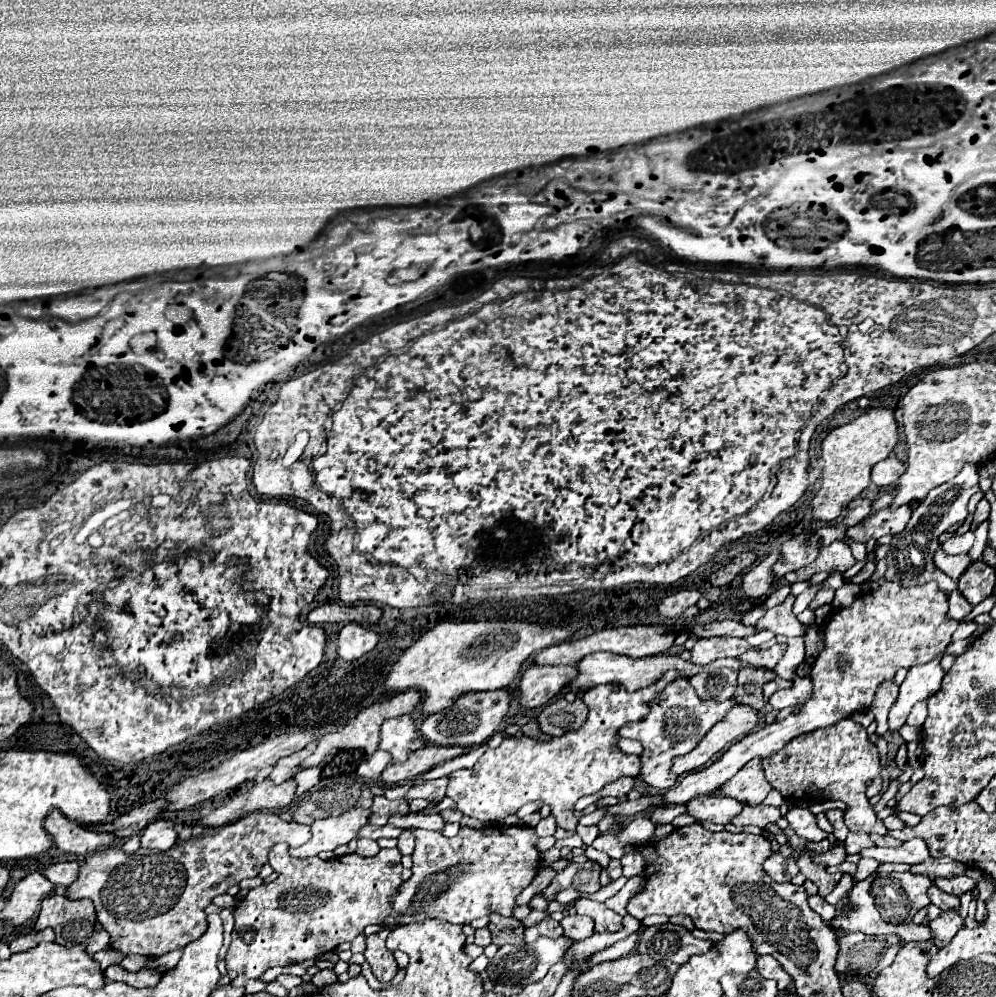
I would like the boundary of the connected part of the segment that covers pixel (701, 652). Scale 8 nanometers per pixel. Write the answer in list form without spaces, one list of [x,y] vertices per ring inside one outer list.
[[[712,637],[712,639],[698,639],[694,649],[690,651],[690,661],[696,665],[708,665],[714,659],[720,657],[738,657],[744,651],[748,651],[750,645],[746,639],[738,637]]]

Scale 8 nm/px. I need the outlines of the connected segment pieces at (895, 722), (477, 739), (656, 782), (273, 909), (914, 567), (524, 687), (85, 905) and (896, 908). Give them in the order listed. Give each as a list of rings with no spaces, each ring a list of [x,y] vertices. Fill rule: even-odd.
[[[940,657],[926,665],[916,665],[908,669],[908,677],[900,685],[900,695],[888,715],[890,731],[898,731],[906,723],[906,717],[916,701],[922,701],[940,689],[942,677],[944,671],[940,667]]]
[[[504,689],[488,691],[488,693],[464,693],[464,697],[456,701],[456,705],[450,705],[440,713],[428,715],[420,725],[420,735],[424,737],[426,743],[432,745],[460,745],[460,747],[480,745],[498,731],[498,725],[504,719],[508,705],[510,705],[510,695]]]
[[[676,679],[672,681],[652,703],[652,711],[648,717],[636,723],[626,723],[620,729],[620,737],[636,739],[642,743],[642,779],[654,787],[654,789],[668,789],[676,785],[676,775],[670,773],[672,759],[678,755],[686,755],[696,747],[696,743],[708,733],[708,729],[724,719],[726,711],[736,705],[736,701],[726,699],[726,701],[704,701],[696,695],[692,685],[686,679]]]
[[[278,843],[268,853],[272,869],[278,877],[270,883],[262,883],[256,889],[250,889],[244,899],[238,901],[234,907],[234,931],[232,943],[226,953],[226,969],[230,979],[238,975],[246,975],[250,979],[258,979],[268,967],[286,967],[294,963],[304,963],[308,959],[316,959],[332,949],[336,949],[344,941],[352,941],[358,937],[368,925],[388,923],[390,927],[396,925],[390,913],[390,897],[396,893],[398,885],[402,883],[402,853],[392,849],[380,849],[374,857],[360,857],[356,853],[348,853],[344,857],[336,857],[330,861],[322,861],[320,857],[312,859],[296,859],[288,855],[288,845]]]
[[[964,465],[960,475],[956,475],[952,481],[946,481],[944,485],[932,489],[928,493],[928,497],[924,501],[920,501],[920,505],[912,511],[912,517],[910,517],[906,529],[890,543],[890,553],[886,555],[886,561],[888,561],[888,573],[884,575],[886,581],[896,581],[904,587],[936,581],[944,593],[952,593],[952,589],[956,589],[956,583],[934,565],[932,555],[940,545],[938,537],[952,525],[966,519],[966,515],[968,515],[966,503],[976,491],[980,491],[978,481],[980,481],[980,465]]]
[[[528,667],[518,685],[520,705],[526,709],[546,705],[564,691],[564,685],[572,677],[576,677],[576,667]]]
[[[48,895],[42,901],[42,909],[36,921],[36,931],[42,931],[46,927],[52,927],[56,933],[56,943],[60,945],[84,945],[86,953],[94,955],[96,951],[102,951],[108,947],[108,933],[102,929],[100,921],[96,919],[96,909],[90,899],[80,899],[80,901],[68,901],[66,897],[60,895]]]
[[[886,873],[872,881],[870,893],[876,901],[876,909],[888,923],[910,923],[918,909],[930,905],[926,895],[932,881],[924,875]]]

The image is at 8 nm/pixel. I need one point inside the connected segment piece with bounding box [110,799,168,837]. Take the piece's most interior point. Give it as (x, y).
(127, 825)

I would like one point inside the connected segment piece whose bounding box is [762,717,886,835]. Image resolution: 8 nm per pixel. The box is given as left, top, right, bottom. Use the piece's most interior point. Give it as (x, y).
(836, 763)

